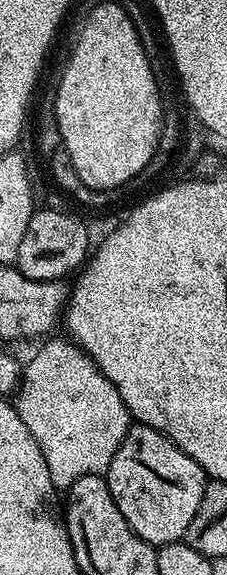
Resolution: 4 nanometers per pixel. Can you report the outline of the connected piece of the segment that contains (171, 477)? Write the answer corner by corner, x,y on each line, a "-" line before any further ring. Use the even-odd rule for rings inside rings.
140,425
130,426
119,449
115,449
115,457
111,457
111,465
103,478
127,525
131,525
143,541
154,545
184,540
191,517
195,517
195,509
199,509
199,501
203,501
207,482
202,467
162,431

